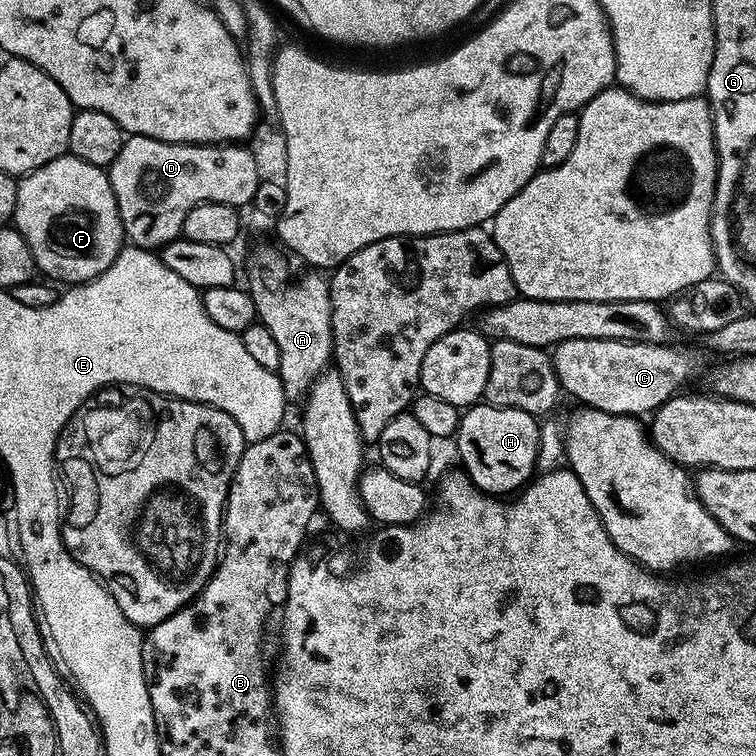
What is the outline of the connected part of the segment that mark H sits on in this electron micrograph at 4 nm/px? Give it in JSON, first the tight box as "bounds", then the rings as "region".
{"bounds":[454,402,540,494],"region":[[[487,402],[471,405],[461,415],[460,428],[454,437],[456,452],[464,463],[463,471],[469,481],[485,494],[515,493],[523,489],[537,471],[540,428],[536,424],[539,424],[537,417],[526,410],[499,408]]]}

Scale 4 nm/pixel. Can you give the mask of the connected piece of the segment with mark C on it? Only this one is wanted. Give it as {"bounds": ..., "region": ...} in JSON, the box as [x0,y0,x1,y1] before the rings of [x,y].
{"bounds":[551,338,705,418],"region":[[[574,338],[555,345],[551,353],[552,365],[561,389],[568,392],[581,405],[597,408],[610,414],[622,414],[637,418],[647,417],[661,408],[667,400],[677,395],[696,375],[704,364],[705,353],[696,348],[675,348],[675,343],[651,344],[650,342],[614,342],[613,340],[591,340]]]}

